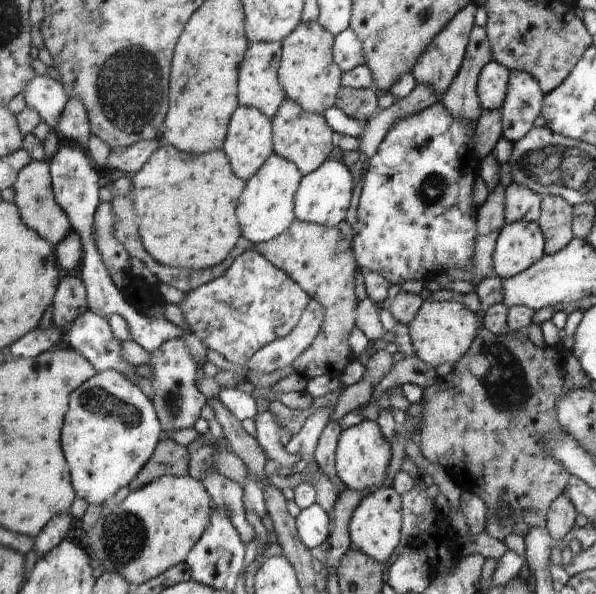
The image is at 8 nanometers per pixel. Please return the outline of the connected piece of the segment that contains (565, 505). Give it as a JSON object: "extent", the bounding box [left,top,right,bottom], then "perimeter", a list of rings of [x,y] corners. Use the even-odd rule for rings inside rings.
{"extent":[546,493,577,543],"perimeter":[[[564,493],[561,494],[546,513],[546,526],[551,539],[559,543],[576,525],[575,517],[577,513],[572,501]]]}

